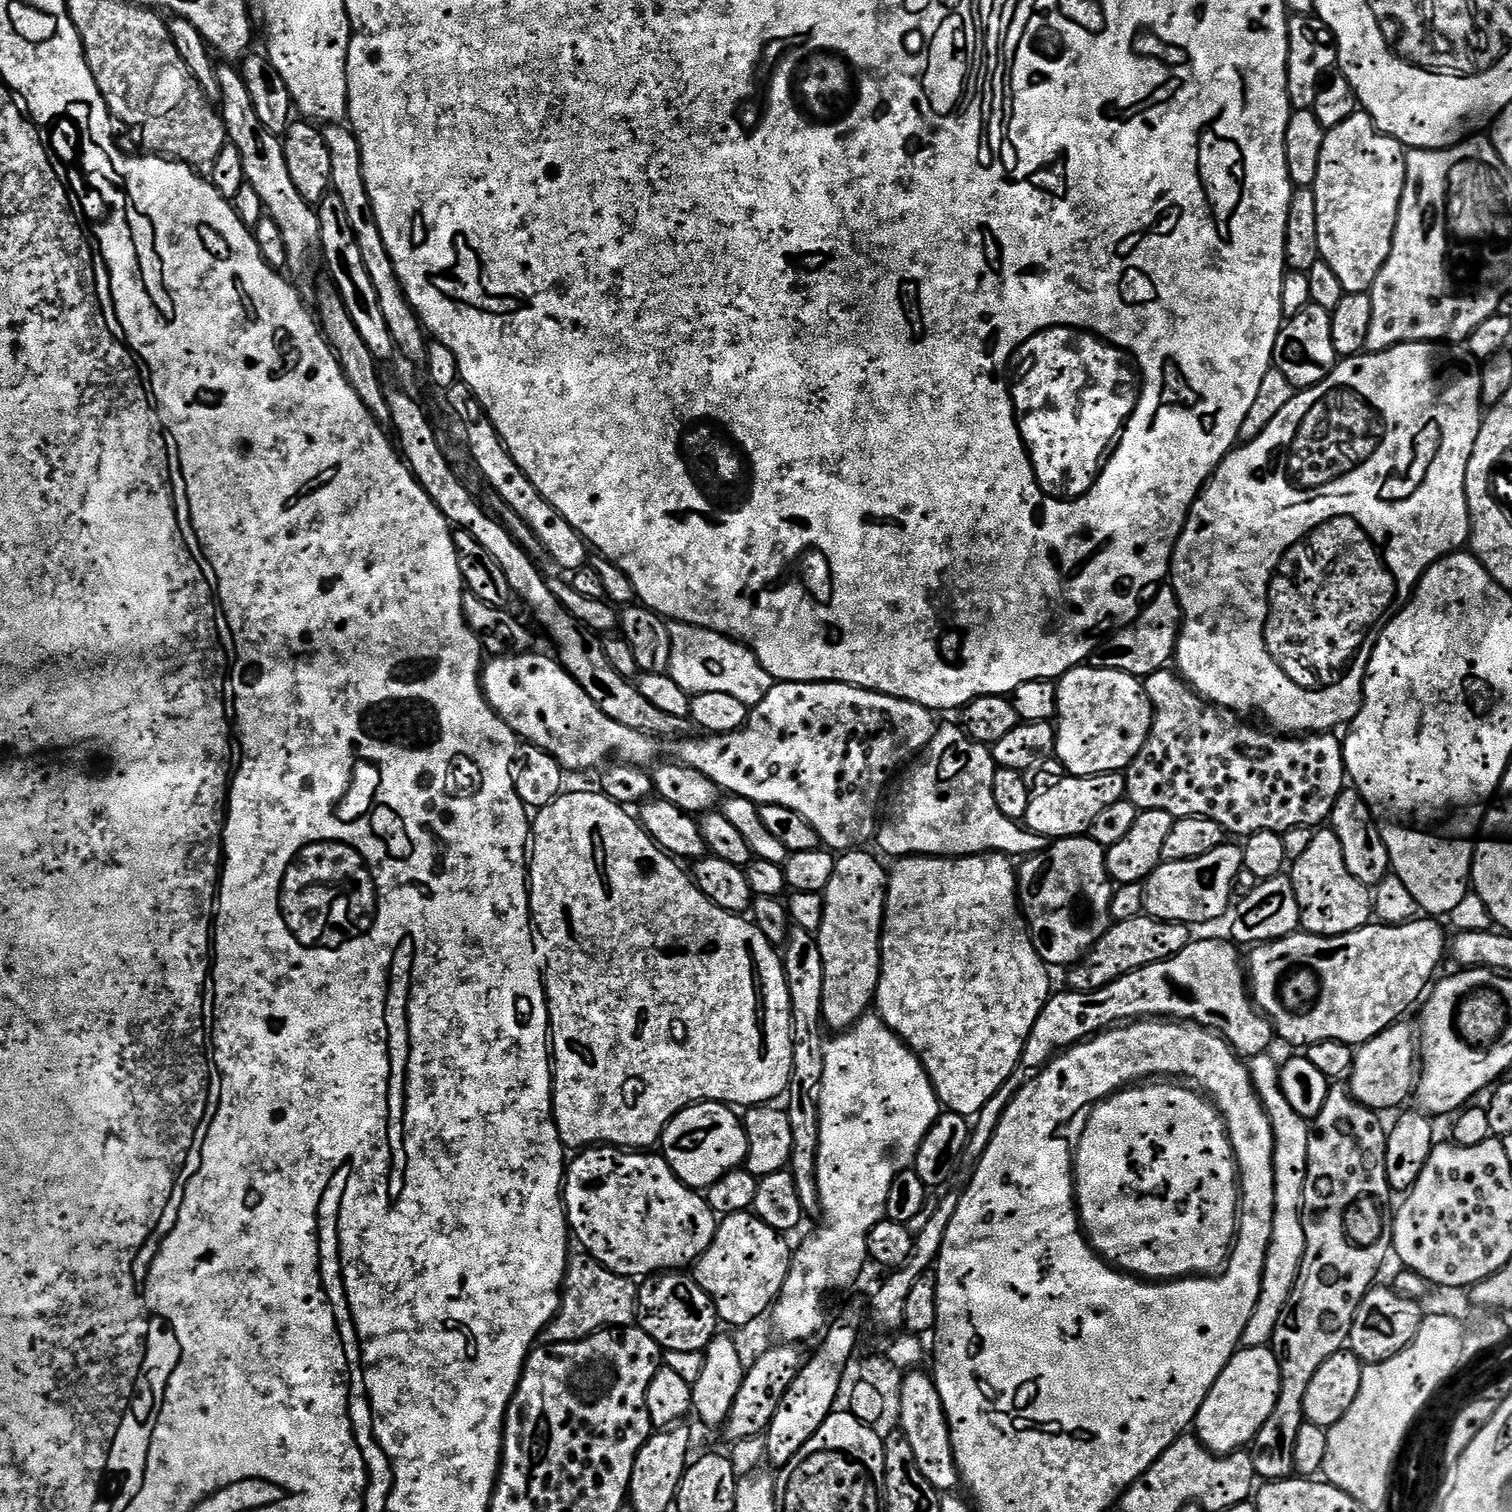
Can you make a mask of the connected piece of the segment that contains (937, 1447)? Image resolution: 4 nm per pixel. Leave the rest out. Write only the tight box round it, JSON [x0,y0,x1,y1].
[898,1370,961,1494]

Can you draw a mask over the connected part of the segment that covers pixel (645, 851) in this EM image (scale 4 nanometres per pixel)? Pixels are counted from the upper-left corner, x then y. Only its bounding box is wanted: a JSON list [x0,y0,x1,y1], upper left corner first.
[528,791,794,1150]

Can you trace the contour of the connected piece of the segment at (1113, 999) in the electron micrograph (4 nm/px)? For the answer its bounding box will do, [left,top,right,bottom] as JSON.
[968,938,1274,1153]

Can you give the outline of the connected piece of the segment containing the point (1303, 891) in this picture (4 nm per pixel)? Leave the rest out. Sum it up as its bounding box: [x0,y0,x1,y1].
[1290,827,1373,936]

